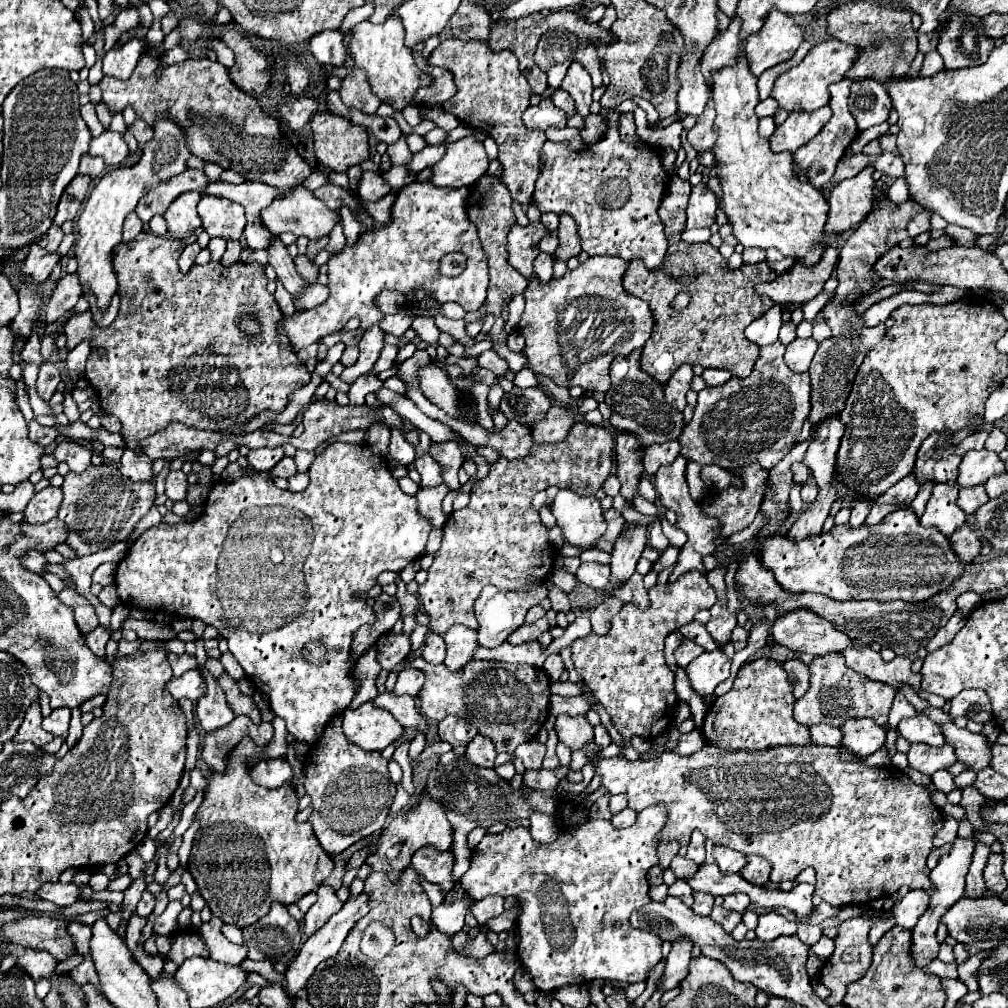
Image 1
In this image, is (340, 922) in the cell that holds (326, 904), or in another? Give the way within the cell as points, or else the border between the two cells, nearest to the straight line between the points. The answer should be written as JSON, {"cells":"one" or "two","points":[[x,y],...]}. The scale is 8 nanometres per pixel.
{"cells":"two","points":[[308,938],[310,934],[317,932],[325,925],[335,913],[338,913],[338,910],[342,909],[344,903]]}

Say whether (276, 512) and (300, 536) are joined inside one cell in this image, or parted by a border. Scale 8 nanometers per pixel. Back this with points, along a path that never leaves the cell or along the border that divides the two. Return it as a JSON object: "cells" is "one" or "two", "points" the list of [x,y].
{"cells":"one","points":[[279,529]]}

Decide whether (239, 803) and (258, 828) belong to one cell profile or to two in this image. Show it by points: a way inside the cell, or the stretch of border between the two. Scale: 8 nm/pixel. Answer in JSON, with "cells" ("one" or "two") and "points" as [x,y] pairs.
{"cells":"one","points":[[248,816]]}

